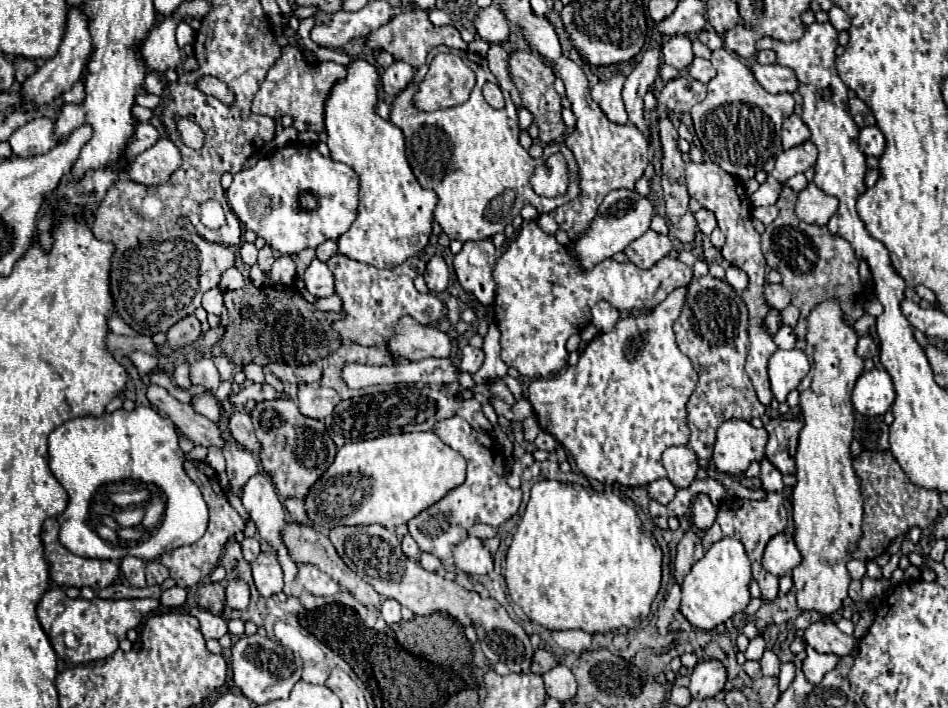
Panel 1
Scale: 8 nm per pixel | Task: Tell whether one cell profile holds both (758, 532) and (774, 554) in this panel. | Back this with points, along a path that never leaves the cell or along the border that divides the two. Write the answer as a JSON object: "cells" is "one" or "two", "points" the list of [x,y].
{"cells":"two","points":[[779,577],[770,574],[764,568],[762,558],[768,542],[776,534],[786,531]]}

